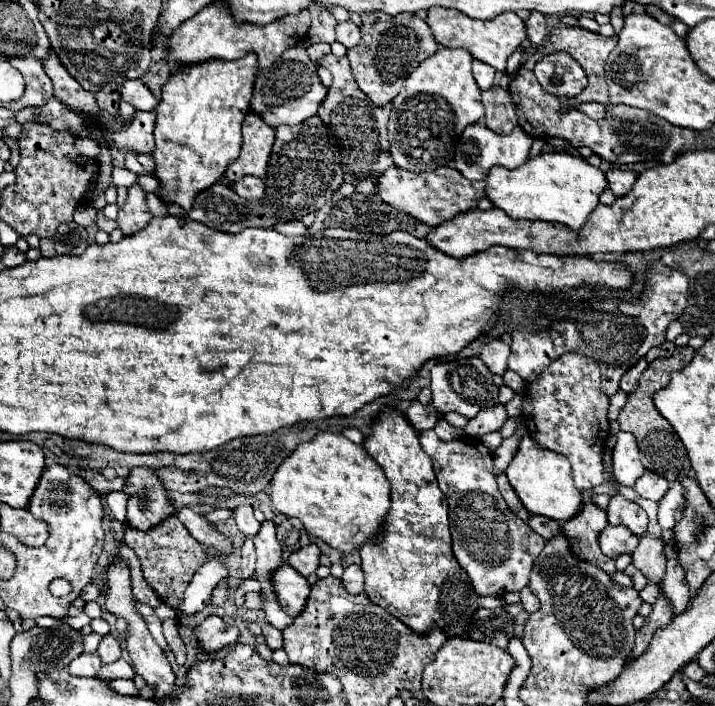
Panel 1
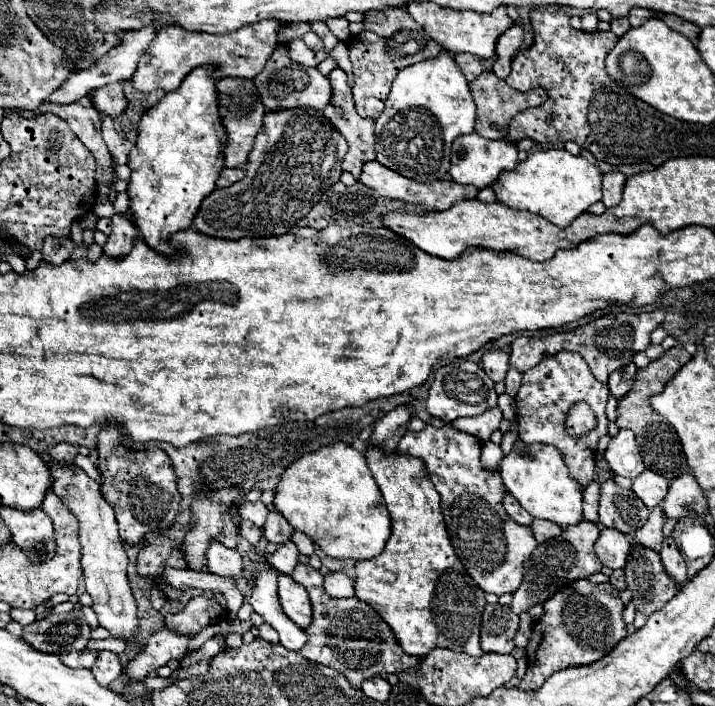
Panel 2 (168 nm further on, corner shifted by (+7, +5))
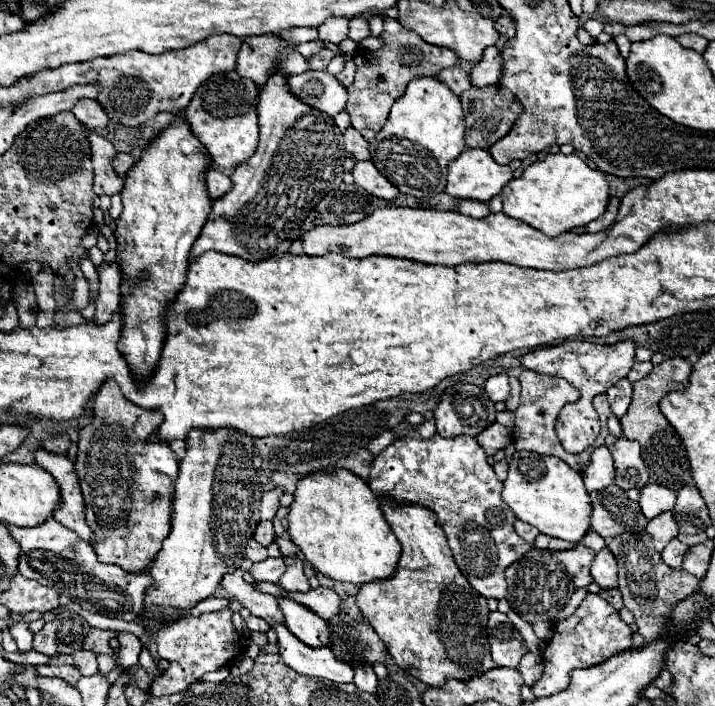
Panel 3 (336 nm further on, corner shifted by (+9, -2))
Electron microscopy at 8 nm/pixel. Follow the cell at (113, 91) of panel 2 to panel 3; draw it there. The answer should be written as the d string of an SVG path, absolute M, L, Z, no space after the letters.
M84 98L80 100L74 108L72 114L88 128L104 128L108 124L108 114L104 112L104 108L100 108L100 104L96 104L96 100L92 98Z

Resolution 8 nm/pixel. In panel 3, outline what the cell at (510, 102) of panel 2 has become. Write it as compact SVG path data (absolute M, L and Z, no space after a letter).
M472 86L470 90L466 90L462 96L462 108L464 114L468 118L466 122L466 144L470 148L490 148L492 144L496 144L500 138L504 138L508 134L508 130L512 128L512 124L518 120L518 116L522 114L522 104L516 98L502 98L502 86L484 86L484 88L476 88Z

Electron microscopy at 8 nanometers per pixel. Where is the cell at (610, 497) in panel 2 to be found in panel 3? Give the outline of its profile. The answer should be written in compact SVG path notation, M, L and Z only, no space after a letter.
M610 484L598 492L590 492L590 498L592 530L596 530L602 538L620 536L622 532L642 532L648 524L638 502L630 500L616 484Z

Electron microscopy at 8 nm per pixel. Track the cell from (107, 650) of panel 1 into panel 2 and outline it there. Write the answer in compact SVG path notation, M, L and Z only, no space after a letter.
M100 651L100 653L98 653L96 663L92 665L92 669L90 669L90 671L92 671L94 679L96 679L100 685L108 687L114 679L118 679L118 677L120 677L120 673L122 673L122 665L120 665L120 661L118 661L118 655L116 655L116 653Z

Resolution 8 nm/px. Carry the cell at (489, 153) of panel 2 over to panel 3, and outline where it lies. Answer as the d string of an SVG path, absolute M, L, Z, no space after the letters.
M466 148L448 164L446 192L454 198L488 202L512 180L510 166L498 164L484 148Z

